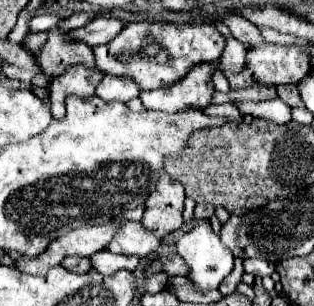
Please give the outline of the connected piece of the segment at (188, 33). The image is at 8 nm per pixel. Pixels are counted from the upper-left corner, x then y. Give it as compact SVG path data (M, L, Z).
M130 23L110 43L94 47L96 63L104 73L124 75L134 79L140 89L170 87L182 79L194 65L212 63L222 57L226 39L214 25L156 25Z

